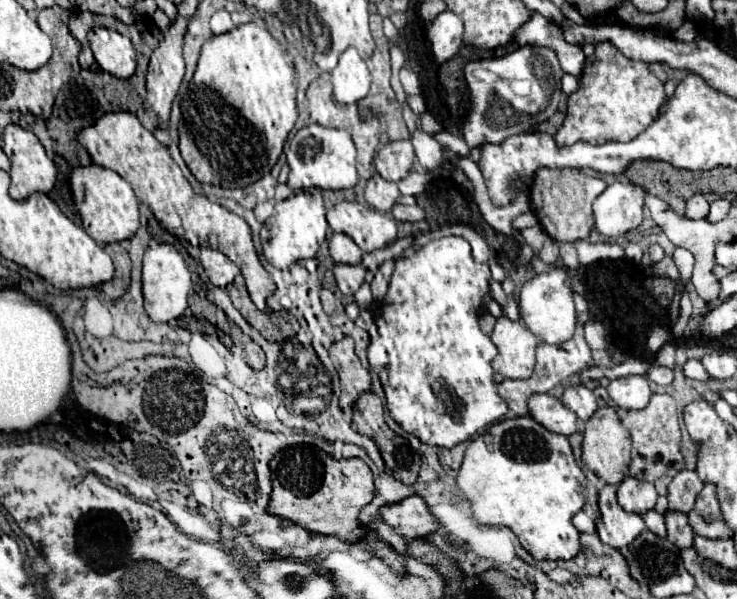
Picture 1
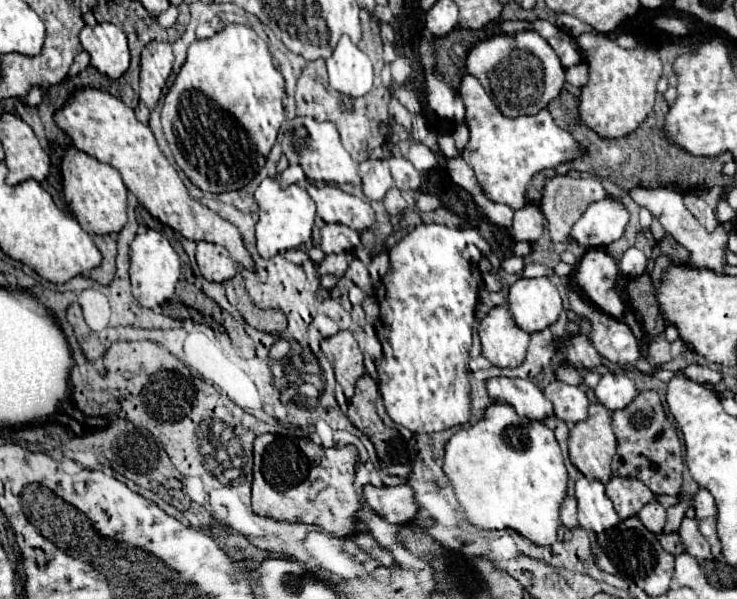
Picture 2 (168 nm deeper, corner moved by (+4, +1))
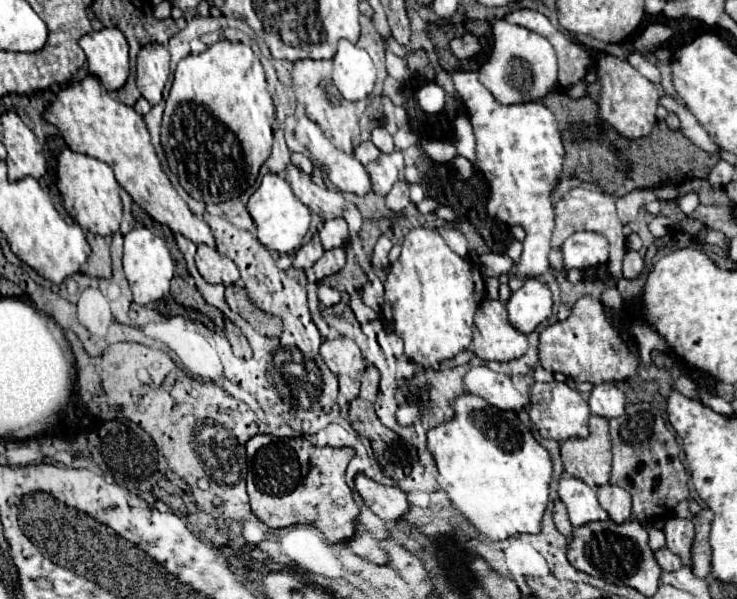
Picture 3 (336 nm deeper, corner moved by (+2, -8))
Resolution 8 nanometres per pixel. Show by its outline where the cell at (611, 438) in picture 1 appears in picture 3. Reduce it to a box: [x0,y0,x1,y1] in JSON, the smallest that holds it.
[561,415,611,487]

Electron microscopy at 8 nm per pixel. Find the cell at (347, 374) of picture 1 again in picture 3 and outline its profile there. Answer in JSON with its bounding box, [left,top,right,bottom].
[321,337,367,407]

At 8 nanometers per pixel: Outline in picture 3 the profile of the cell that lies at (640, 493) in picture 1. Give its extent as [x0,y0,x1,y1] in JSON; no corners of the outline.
[595,485,631,523]

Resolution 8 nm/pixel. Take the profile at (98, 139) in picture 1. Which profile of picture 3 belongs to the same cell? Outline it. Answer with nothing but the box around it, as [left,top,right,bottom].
[43,75,215,247]

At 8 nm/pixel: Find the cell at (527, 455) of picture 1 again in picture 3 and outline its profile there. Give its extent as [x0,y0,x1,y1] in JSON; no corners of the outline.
[427,393,553,541]

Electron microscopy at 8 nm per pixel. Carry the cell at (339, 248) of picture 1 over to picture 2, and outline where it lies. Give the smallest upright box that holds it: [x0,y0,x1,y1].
[321,224,361,254]

